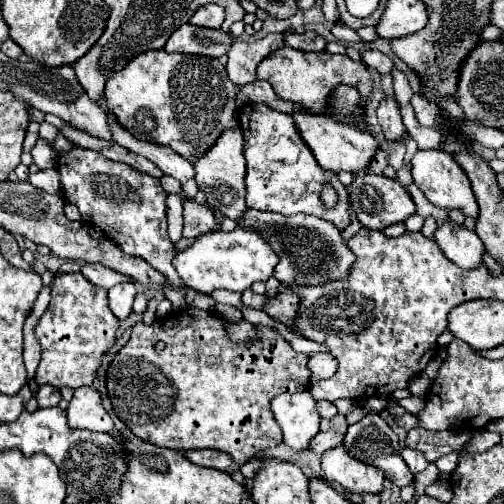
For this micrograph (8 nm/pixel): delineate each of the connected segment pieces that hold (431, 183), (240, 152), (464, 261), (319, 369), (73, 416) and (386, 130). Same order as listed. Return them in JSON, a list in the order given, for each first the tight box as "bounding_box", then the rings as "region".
[{"bounding_box":[412,150,478,220],"region":[[[418,150],[412,158],[412,180],[430,204],[444,210],[458,208],[464,212],[464,216],[472,216],[478,220],[478,204],[470,188],[470,180],[466,178],[464,170],[456,164],[452,154],[446,154],[442,150]]]},{"bounding_box":[194,128,248,222],"region":[[[240,128],[226,130],[216,144],[194,162],[196,168],[196,184],[198,188],[206,194],[208,204],[218,208],[224,216],[232,218],[234,222],[240,222],[244,212],[248,210],[246,206],[246,188],[244,188],[244,176],[246,176],[246,160],[244,160],[244,138]]]},{"bounding_box":[432,222,484,270],"region":[[[446,222],[434,232],[432,238],[438,244],[438,248],[446,254],[446,258],[452,260],[456,266],[472,270],[482,264],[484,246],[476,232]]]},{"bounding_box":[308,354,338,382],"region":[[[310,354],[308,368],[312,372],[312,382],[318,382],[318,380],[332,378],[338,368],[338,362],[330,354]]]},{"bounding_box":[68,386,114,432],"region":[[[92,386],[78,388],[68,404],[68,424],[72,428],[84,428],[92,432],[112,432],[114,422],[102,406],[100,392]]]},{"bounding_box":[378,98,406,142],"region":[[[392,98],[382,100],[382,104],[378,106],[378,122],[382,126],[382,134],[386,142],[398,142],[406,134],[406,128],[400,116],[400,108],[396,106]]]}]

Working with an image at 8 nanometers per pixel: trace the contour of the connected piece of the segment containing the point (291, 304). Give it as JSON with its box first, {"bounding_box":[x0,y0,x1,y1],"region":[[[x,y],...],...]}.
{"bounding_box":[264,288,300,332],"region":[[[282,288],[278,292],[278,296],[272,298],[268,306],[264,306],[264,312],[272,320],[284,324],[286,328],[290,328],[294,332],[298,332],[298,328],[294,324],[296,316],[298,316],[298,310],[300,310],[300,296],[296,296],[296,292],[292,292],[290,288]]]}

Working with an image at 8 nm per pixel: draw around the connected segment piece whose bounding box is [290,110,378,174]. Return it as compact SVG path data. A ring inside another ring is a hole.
M306 110L290 112L290 116L296 122L302 140L312 150L314 158L326 170L332 170L332 172L346 170L346 172L352 172L352 174L364 172L368 168L374 152L378 150L378 144L376 144L376 140L372 140L370 132L360 132L358 128L354 128L350 124L340 124L338 120L332 120L332 116L314 114L314 112L306 112Z

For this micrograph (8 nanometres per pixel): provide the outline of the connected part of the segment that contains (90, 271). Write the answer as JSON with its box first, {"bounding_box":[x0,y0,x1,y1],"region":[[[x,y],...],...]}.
{"bounding_box":[82,264,134,290],"region":[[[84,264],[82,274],[92,284],[96,284],[100,288],[106,288],[106,290],[110,290],[112,286],[122,284],[122,282],[134,282],[134,280],[130,280],[130,276],[124,276],[124,274],[116,272],[116,270],[110,270],[110,268],[102,266],[102,264]]]}

